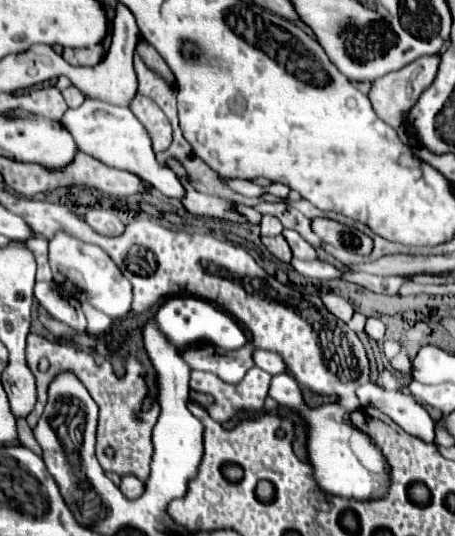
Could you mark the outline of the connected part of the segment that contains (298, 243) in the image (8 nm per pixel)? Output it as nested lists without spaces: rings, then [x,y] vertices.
[[[284,230],[284,238],[288,240],[288,244],[290,244],[292,252],[294,252],[294,258],[300,258],[300,260],[318,260],[314,246],[308,244],[304,238],[300,238],[300,234],[296,234],[294,230]]]

